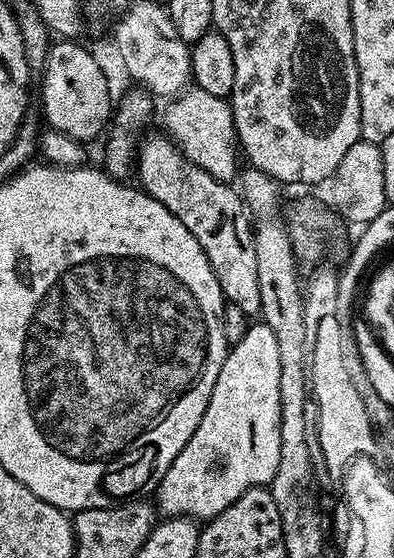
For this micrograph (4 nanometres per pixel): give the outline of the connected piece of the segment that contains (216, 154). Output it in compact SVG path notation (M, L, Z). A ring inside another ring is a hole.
M193 85L176 97L170 98L164 105L166 105L164 130L187 159L199 165L201 169L207 169L211 177L232 180L232 175L234 174L234 178L239 171L239 166L237 167L239 144L230 100L214 97L211 93L206 93L204 89Z

